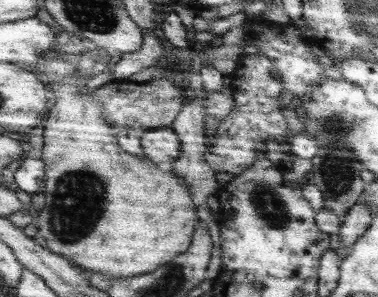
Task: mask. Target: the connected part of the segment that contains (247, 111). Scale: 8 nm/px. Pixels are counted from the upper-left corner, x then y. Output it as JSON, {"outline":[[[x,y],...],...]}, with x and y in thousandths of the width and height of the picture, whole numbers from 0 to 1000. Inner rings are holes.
{"outline":[[[669,178],[640,185],[624,202],[619,236],[601,253],[608,263],[606,300],[614,306],[616,360],[561,448],[563,481],[537,519],[540,545],[566,576],[611,582],[624,593],[653,569],[680,519],[696,519],[704,492],[698,475],[720,468],[733,485],[759,495],[775,451],[759,434],[743,370],[754,357],[733,343],[746,320],[741,259],[720,229],[717,209],[698,185]]]}

